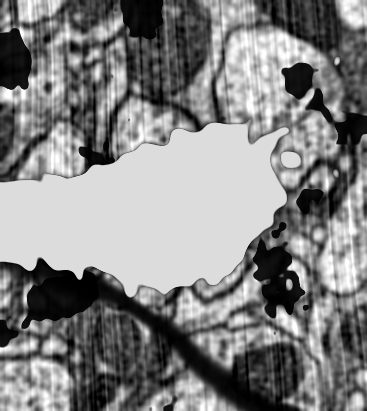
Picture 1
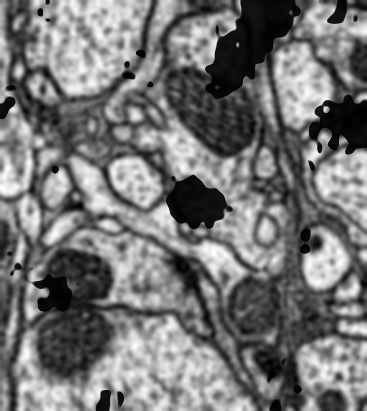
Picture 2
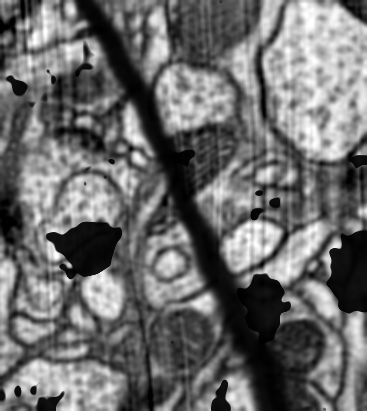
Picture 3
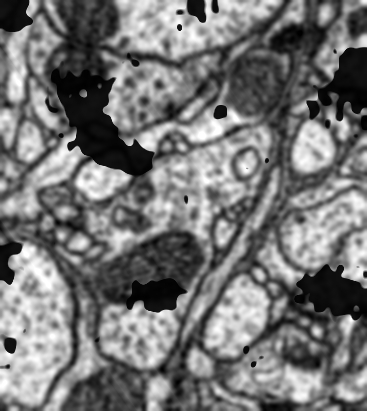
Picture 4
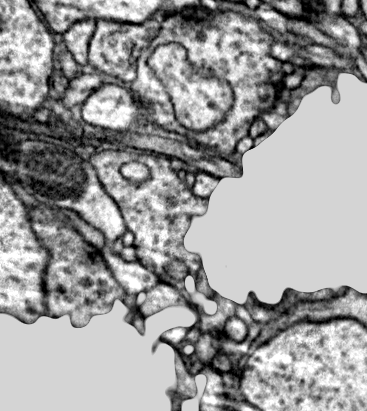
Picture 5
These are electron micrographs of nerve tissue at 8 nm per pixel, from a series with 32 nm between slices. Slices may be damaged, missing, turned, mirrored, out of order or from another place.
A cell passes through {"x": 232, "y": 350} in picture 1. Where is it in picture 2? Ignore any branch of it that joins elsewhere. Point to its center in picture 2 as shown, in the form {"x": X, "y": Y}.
{"x": 91, "y": 267}

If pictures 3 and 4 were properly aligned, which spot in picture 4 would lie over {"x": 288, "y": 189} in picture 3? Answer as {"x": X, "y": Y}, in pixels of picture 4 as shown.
{"x": 64, "y": 223}

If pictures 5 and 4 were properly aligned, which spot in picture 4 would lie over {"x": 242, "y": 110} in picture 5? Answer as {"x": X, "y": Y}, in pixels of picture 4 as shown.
{"x": 295, "y": 276}

